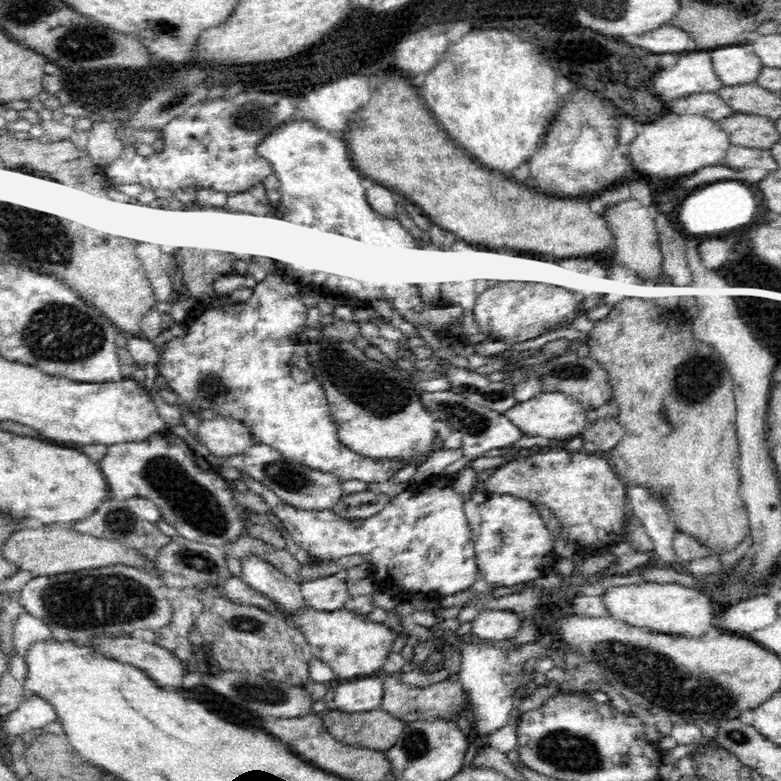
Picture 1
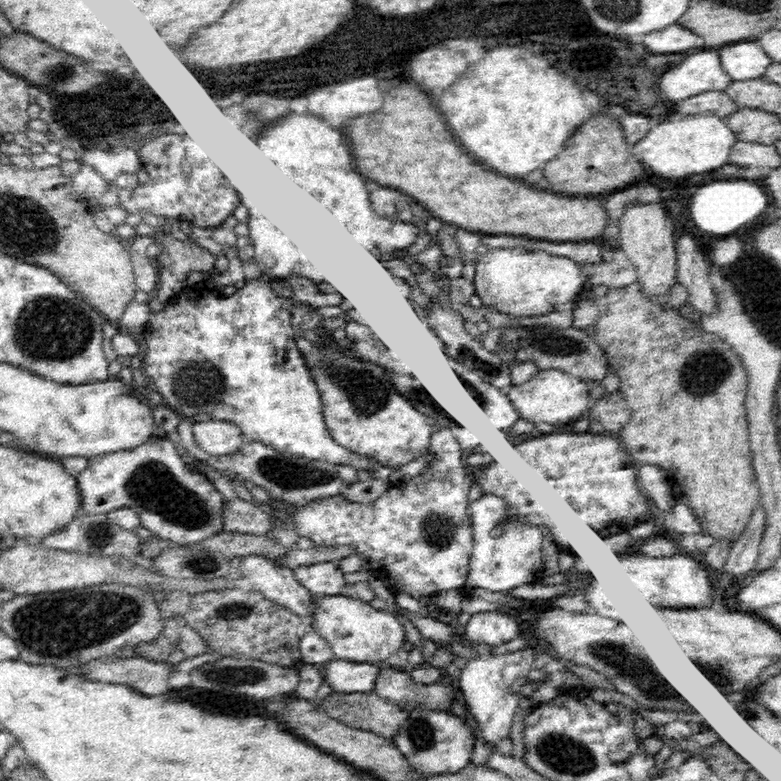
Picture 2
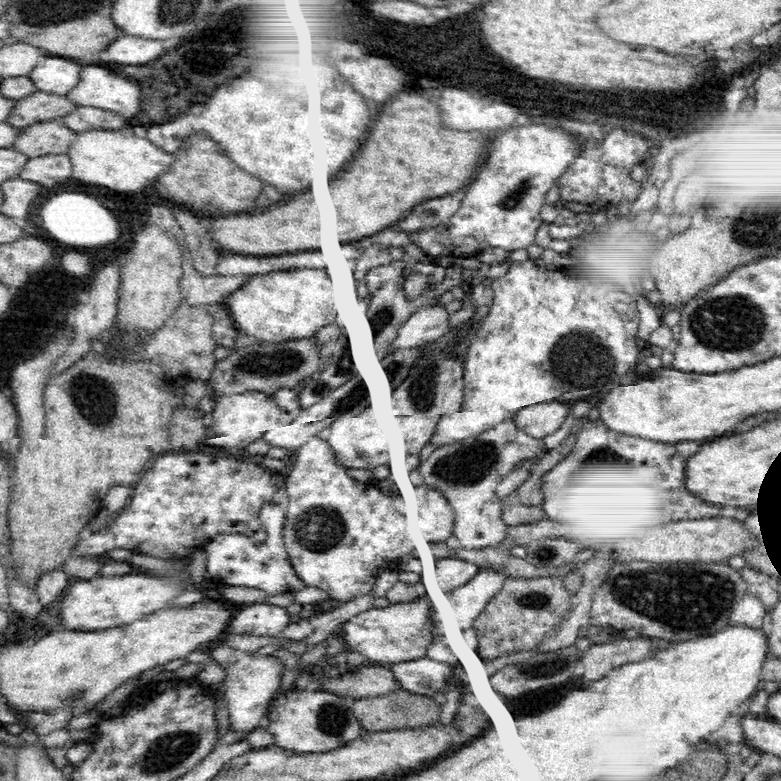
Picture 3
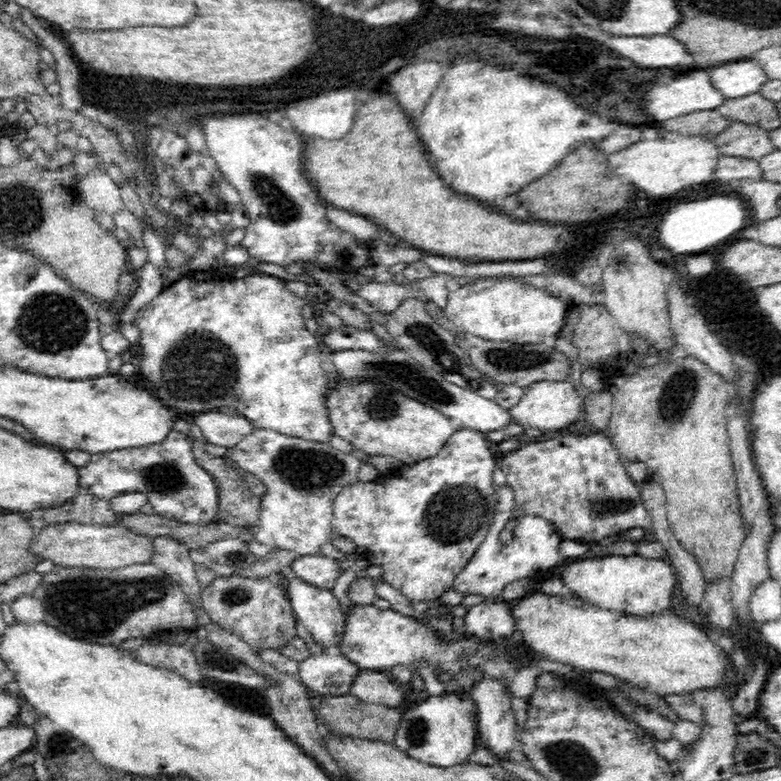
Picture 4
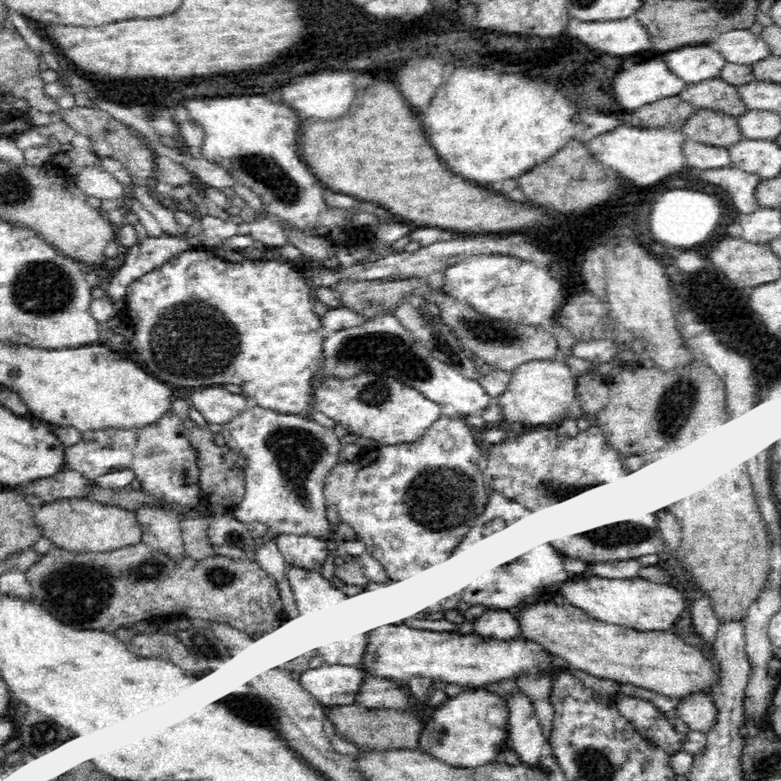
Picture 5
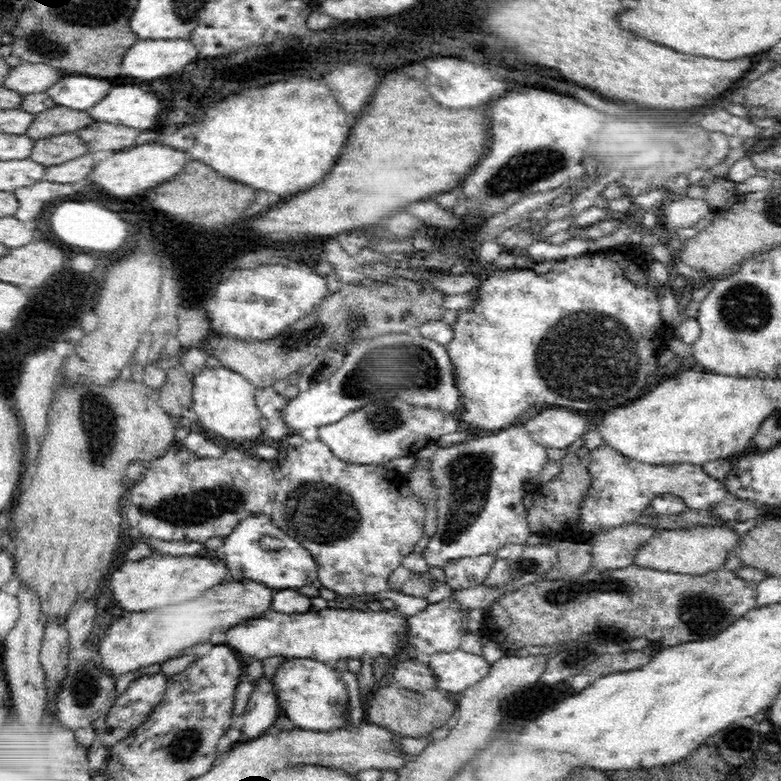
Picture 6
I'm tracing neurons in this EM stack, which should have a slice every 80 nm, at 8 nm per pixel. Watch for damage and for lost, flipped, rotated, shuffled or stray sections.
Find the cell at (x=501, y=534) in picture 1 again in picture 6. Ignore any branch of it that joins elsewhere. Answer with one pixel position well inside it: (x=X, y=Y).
(x=290, y=568)

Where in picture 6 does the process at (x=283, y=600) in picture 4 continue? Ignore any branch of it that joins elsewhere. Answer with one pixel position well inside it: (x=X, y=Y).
(x=672, y=609)

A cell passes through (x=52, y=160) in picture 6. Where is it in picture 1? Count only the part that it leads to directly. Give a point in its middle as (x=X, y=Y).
(x=753, y=131)

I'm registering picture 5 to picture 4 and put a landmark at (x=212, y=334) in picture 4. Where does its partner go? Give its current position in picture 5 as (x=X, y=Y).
(x=214, y=313)

